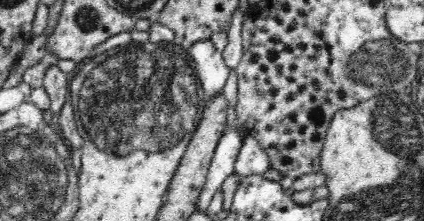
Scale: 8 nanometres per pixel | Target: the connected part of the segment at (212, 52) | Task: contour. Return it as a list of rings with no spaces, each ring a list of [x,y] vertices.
[[[200,40],[188,50],[194,60],[197,77],[203,86],[203,94],[206,99],[223,94],[230,67],[226,65],[223,53],[218,52],[209,40]]]

